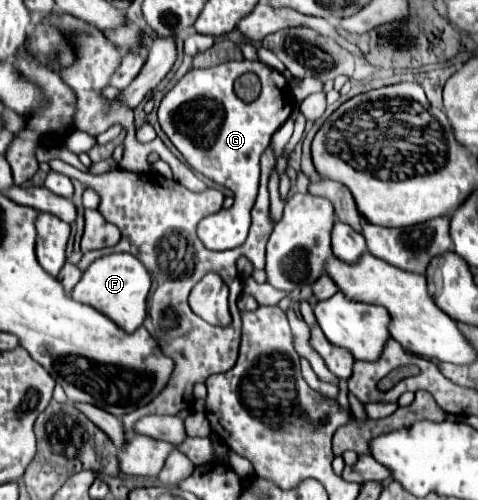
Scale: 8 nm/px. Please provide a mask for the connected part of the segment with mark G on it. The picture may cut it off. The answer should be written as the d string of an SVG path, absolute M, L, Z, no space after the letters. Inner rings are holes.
M227 61L209 69L193 69L185 73L181 81L161 99L159 125L163 133L169 137L169 141L185 157L191 169L231 189L234 195L233 207L221 209L215 215L209 215L201 219L201 223L197 225L197 235L207 249L225 251L225 249L241 247L245 243L249 227L251 227L251 209L253 209L259 187L259 157L269 145L273 133L289 119L291 111L293 111L293 97L289 93L287 79L279 71L263 65L261 61ZM247 71L253 71L261 79L261 95L253 103L243 103L233 91L235 79Z

